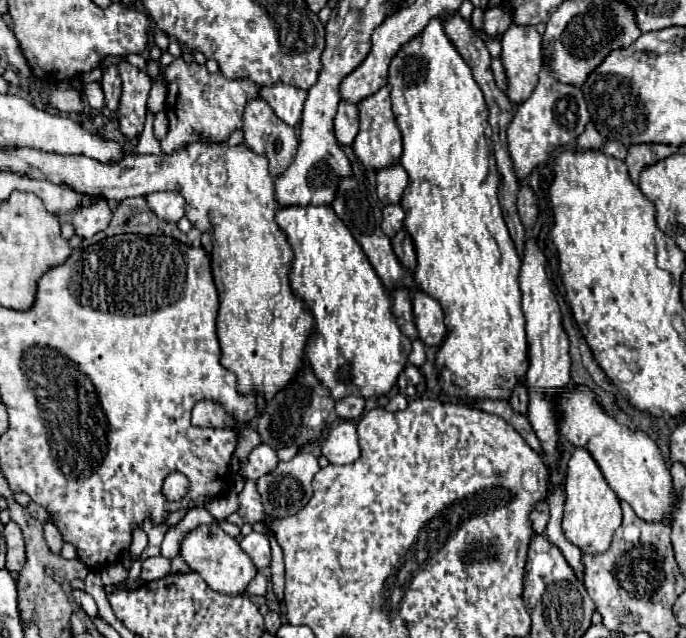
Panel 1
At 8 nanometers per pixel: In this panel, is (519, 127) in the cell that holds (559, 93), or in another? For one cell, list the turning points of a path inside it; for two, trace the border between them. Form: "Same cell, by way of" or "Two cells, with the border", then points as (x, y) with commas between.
Same cell, by way of (529, 107)

